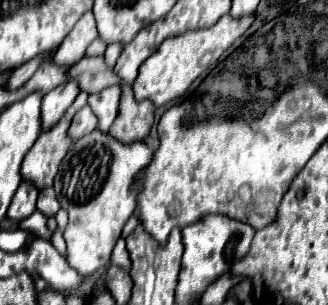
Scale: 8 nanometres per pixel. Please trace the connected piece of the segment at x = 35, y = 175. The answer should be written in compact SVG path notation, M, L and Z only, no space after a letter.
M80 92L66 112L66 116L48 132L42 132L34 146L28 150L28 154L22 160L22 180L36 186L38 190L44 190L52 186L54 176L58 174L60 162L64 154L68 152L72 140L66 136L66 130L70 126L70 120L76 110L80 110L88 102L88 92Z

